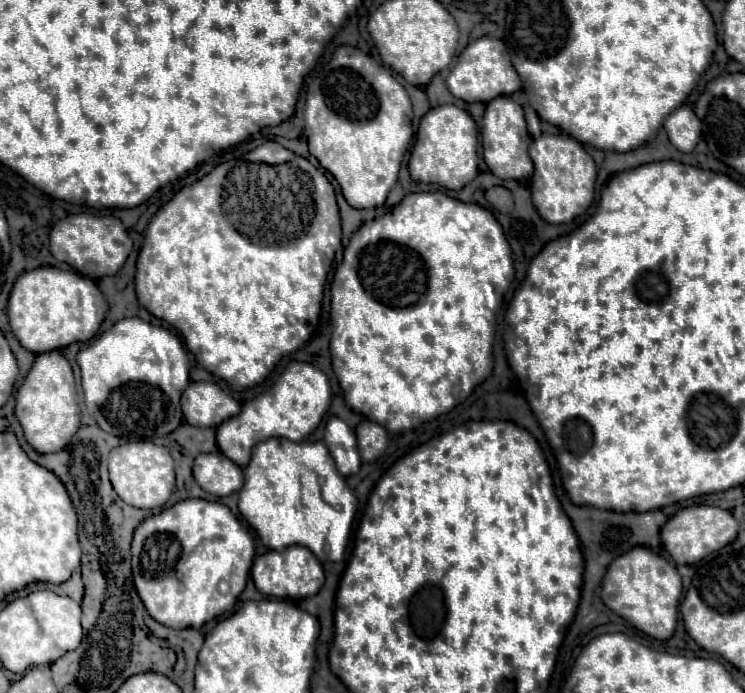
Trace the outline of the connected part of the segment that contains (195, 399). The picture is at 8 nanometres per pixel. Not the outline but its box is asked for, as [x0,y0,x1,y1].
[182,382,240,426]

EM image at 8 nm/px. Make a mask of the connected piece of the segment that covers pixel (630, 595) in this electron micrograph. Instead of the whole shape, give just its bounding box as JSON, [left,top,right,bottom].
[602,546,682,640]

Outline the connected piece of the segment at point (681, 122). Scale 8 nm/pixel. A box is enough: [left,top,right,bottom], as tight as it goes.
[664,108,700,152]

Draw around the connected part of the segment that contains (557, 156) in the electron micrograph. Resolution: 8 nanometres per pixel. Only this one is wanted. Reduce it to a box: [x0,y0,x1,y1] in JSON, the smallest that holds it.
[528,134,596,224]

